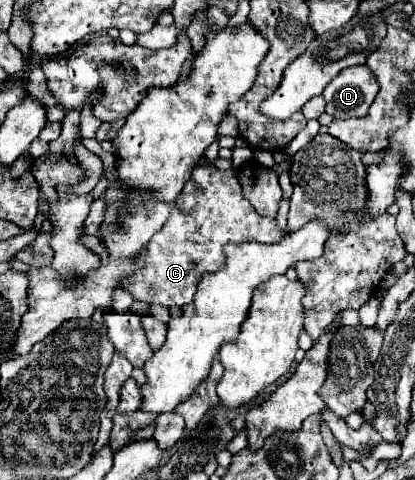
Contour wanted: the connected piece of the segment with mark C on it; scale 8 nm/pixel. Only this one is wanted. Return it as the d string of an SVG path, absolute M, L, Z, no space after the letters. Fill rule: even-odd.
M199 163L191 179L177 197L177 209L171 211L167 223L155 237L151 237L145 253L139 255L139 269L121 279L137 301L159 303L163 307L181 307L191 303L199 277L205 271L217 271L225 265L223 245L255 239L259 243L273 243L283 237L277 223L259 217L251 203L243 197L237 173L233 169L219 171L211 163Z

